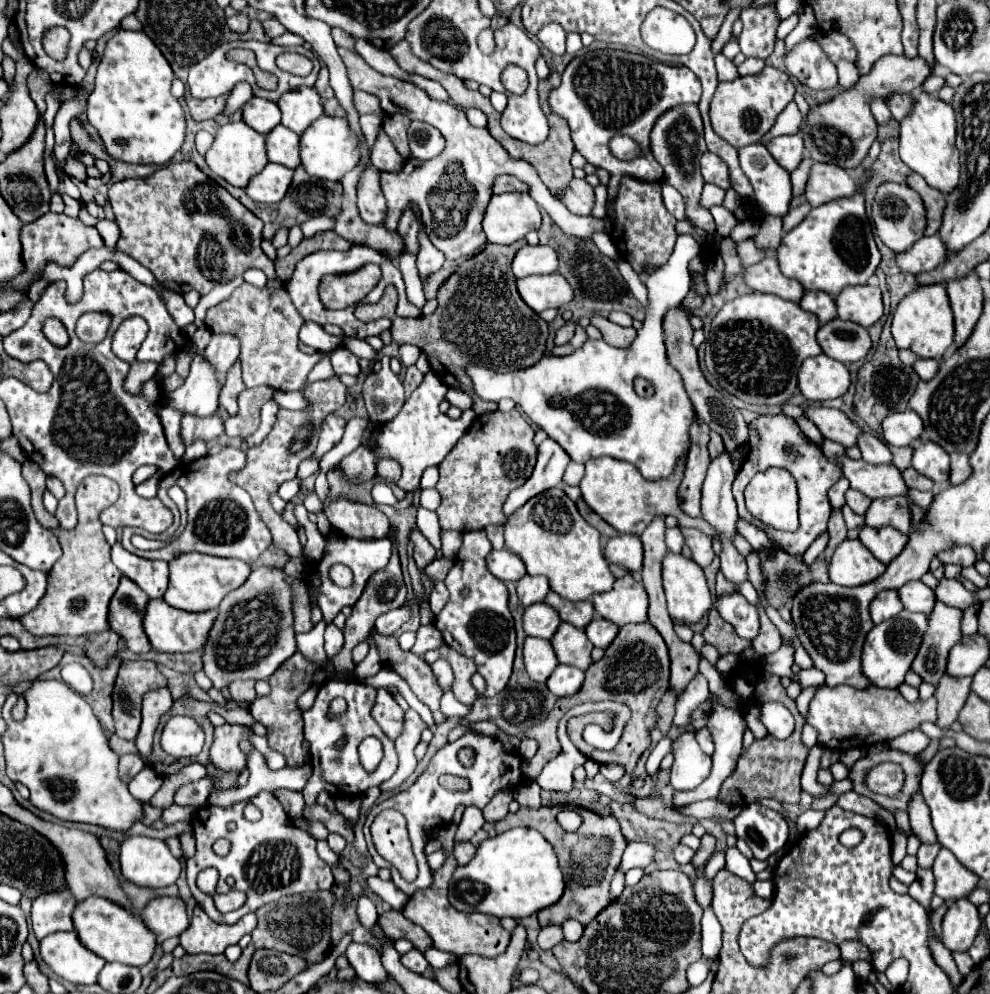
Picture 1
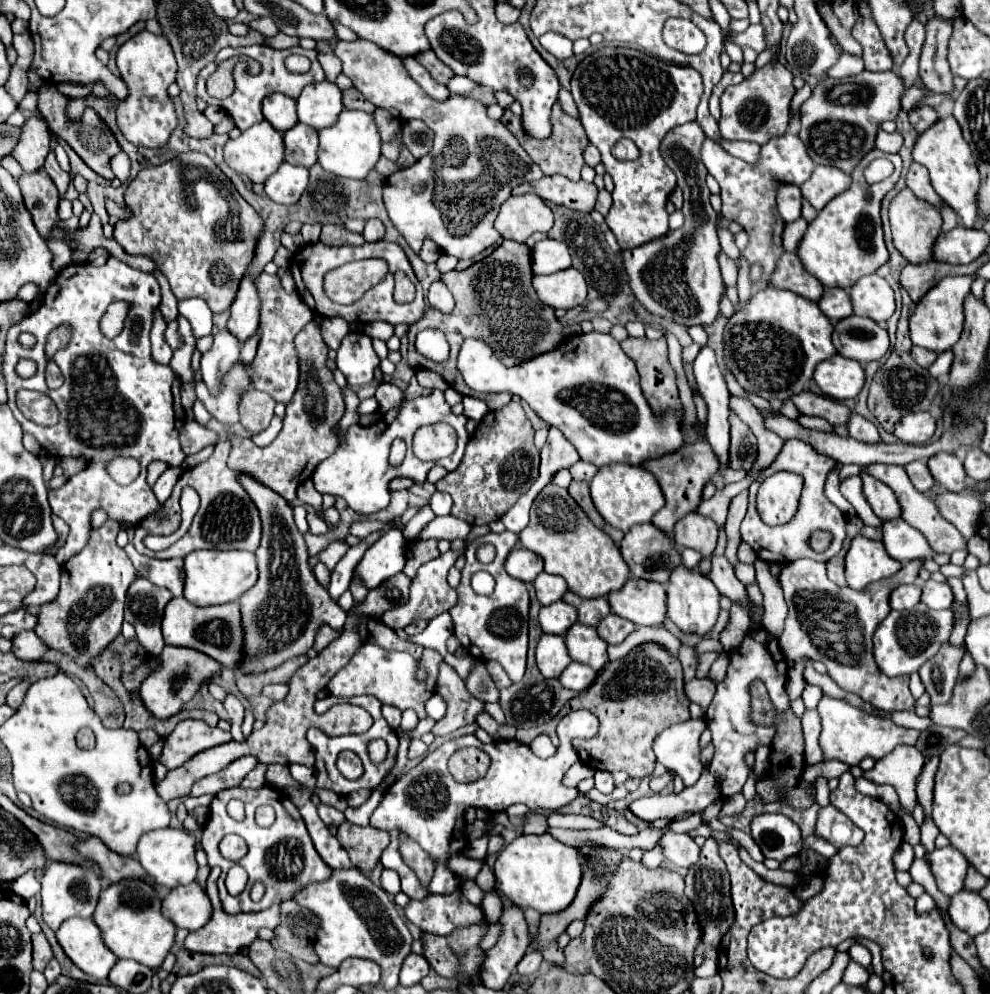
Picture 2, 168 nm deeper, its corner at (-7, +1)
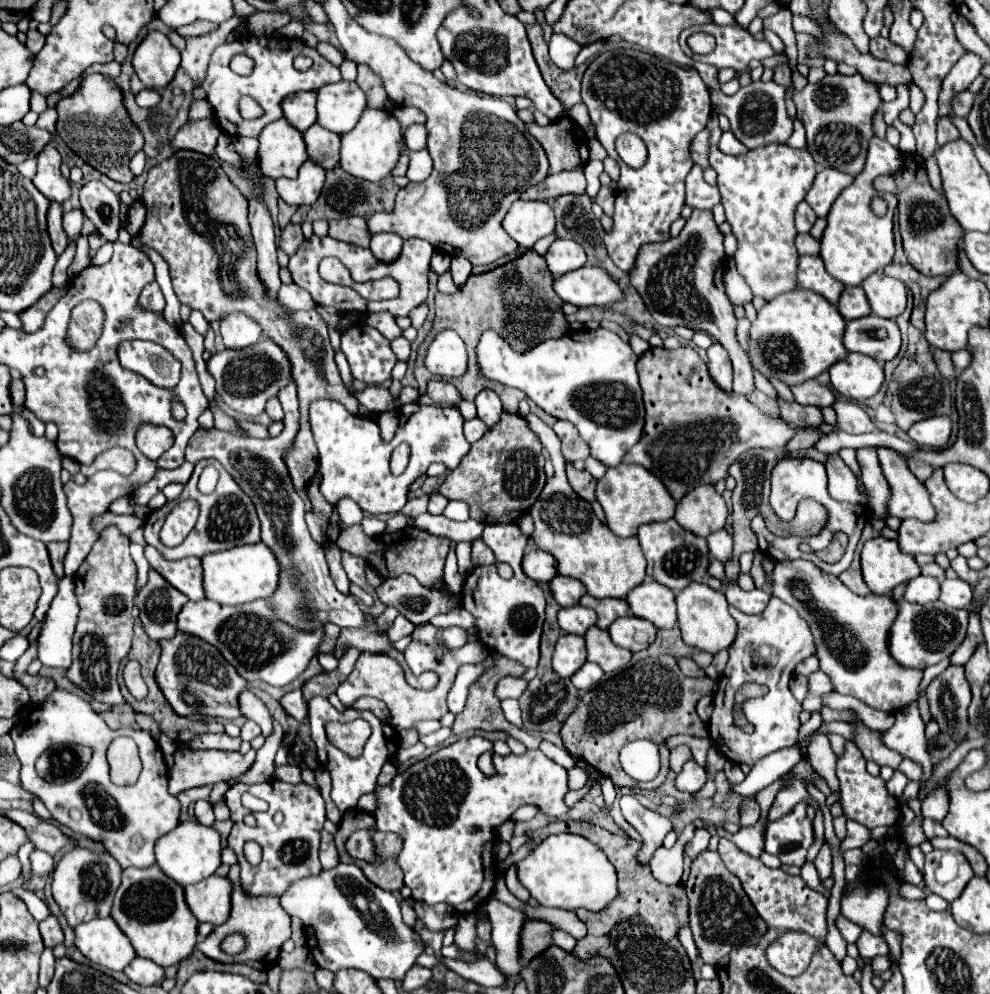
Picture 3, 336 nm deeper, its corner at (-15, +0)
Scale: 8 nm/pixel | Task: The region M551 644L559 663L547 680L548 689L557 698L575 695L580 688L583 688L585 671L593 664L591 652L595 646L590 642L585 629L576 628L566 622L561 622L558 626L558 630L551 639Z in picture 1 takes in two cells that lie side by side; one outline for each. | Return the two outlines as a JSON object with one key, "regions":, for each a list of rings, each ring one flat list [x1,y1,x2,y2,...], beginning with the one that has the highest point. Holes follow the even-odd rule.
{"regions":[[[561,622,551,644,559,663,576,666,583,671,593,664,591,652,595,646,590,642,585,629]],[[558,663,554,672,547,680,550,692,557,698,572,696,583,688,585,671,569,664]]]}

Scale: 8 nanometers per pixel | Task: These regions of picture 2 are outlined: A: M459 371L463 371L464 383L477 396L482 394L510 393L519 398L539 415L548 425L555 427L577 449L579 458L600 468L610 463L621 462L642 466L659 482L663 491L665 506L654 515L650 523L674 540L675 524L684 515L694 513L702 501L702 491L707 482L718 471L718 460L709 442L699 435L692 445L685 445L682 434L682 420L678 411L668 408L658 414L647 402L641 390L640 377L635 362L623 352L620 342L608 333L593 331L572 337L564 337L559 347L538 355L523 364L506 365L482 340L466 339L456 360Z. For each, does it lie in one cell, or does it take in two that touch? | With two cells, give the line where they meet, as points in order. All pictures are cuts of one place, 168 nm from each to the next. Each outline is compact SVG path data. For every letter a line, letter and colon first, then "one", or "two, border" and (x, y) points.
A: two, border (684, 444), (658, 458), (647, 460), (642, 466)

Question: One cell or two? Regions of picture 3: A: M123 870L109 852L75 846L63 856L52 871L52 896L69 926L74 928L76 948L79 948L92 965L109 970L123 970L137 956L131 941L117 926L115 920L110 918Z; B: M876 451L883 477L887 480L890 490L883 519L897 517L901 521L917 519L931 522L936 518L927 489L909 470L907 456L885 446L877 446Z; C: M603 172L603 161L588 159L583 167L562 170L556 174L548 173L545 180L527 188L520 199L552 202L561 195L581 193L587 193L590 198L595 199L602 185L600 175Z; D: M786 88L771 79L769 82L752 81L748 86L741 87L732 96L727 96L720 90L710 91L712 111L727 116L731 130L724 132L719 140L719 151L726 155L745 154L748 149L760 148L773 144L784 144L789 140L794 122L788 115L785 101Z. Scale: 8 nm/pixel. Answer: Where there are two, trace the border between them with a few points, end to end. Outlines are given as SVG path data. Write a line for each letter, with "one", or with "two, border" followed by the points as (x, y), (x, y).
A: two, border (109, 917), (95, 917), (79, 923), (74, 928)
B: one
C: two, border (583, 167), (582, 172), (586, 182), (584, 186), (585, 192)
D: two, border (730, 131), (738, 141), (747, 149)

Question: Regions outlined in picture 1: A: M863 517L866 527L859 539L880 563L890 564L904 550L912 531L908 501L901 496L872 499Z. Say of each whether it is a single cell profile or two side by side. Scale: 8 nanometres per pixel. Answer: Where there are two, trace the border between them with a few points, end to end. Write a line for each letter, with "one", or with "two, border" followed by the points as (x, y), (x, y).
A: two, border (866, 525), (881, 527), (888, 524), (908, 535)

